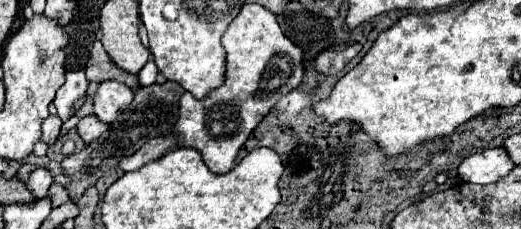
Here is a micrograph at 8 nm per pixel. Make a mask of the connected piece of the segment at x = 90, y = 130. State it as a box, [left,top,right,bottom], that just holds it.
[77,114,109,144]

